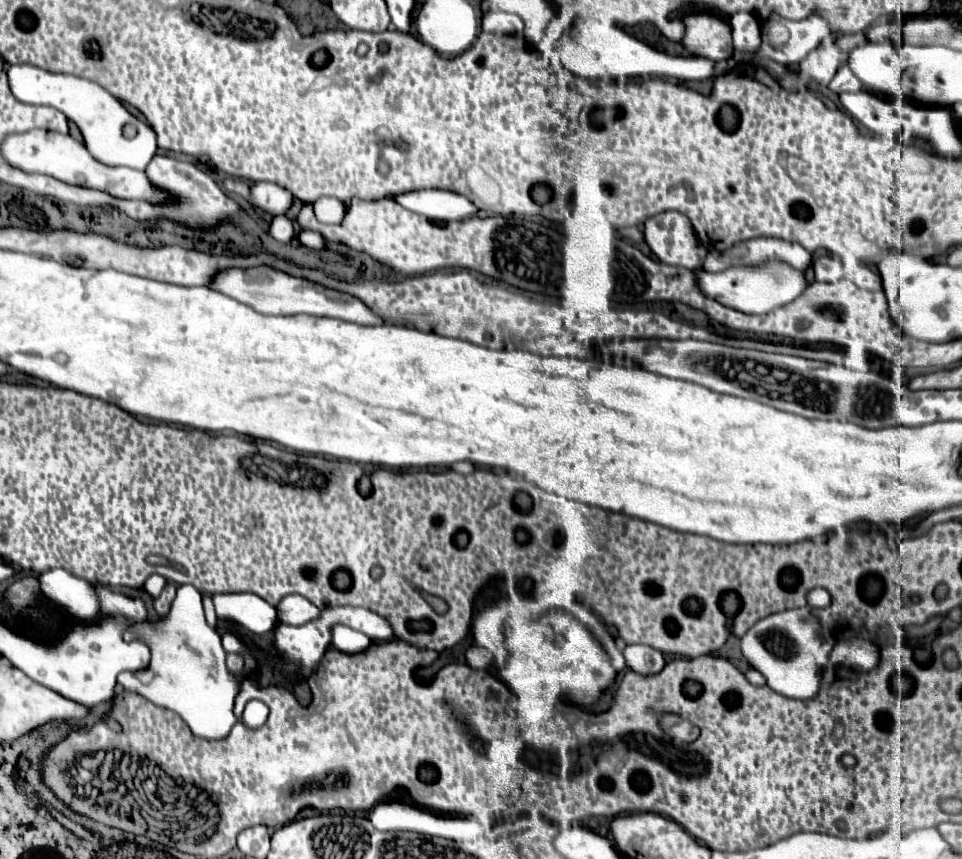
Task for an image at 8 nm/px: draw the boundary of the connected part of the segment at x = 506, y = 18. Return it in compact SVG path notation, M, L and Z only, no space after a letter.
M490 9L482 17L482 29L496 35L520 35L524 29L524 23L518 15Z

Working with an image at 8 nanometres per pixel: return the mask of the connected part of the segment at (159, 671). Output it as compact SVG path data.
M180 585L170 611L158 621L142 621L124 633L124 641L142 641L152 653L146 669L118 675L118 685L126 691L140 693L148 701L178 713L192 733L204 739L222 739L230 733L236 717L232 713L234 697L246 673L230 673L220 635L208 627L202 609L202 595L194 585Z

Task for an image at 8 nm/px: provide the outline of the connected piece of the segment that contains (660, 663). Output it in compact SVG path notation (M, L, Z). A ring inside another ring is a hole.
M628 645L624 649L624 657L626 657L626 665L640 673L640 675L650 675L650 673L658 673L664 667L664 659L658 657L658 651L652 647L644 647L644 645Z

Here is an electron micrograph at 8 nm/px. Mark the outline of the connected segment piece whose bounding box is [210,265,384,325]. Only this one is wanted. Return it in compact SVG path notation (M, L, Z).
M268 265L250 267L250 269L222 269L210 281L212 291L220 291L240 303L246 303L262 315L314 315L314 317L334 317L358 325L382 325L384 321L368 309L358 297L334 289L326 289L310 279L300 279L278 271Z

